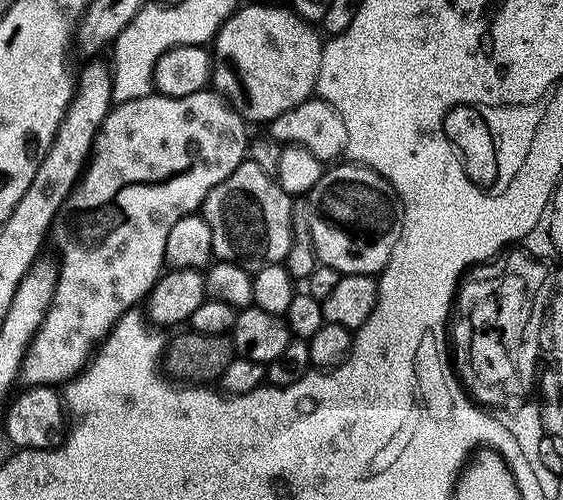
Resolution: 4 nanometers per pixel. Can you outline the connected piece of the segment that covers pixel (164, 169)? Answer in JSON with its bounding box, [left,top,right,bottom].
[20,89,248,387]

